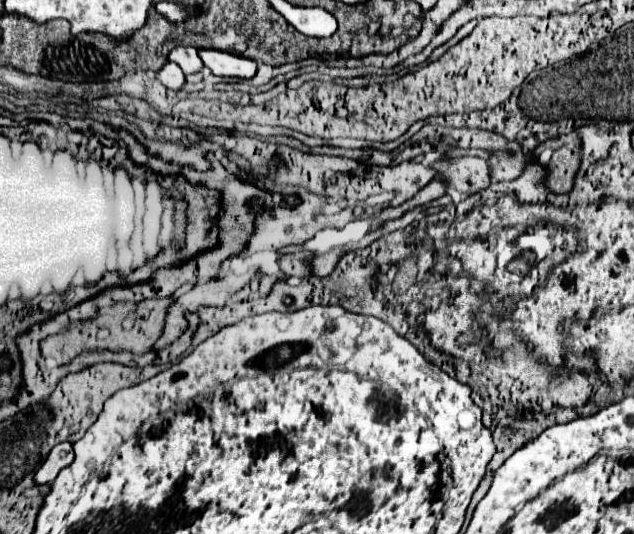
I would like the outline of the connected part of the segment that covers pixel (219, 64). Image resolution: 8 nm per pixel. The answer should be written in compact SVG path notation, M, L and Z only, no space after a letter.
M200 49L200 59L204 65L220 77L238 77L238 79L252 79L256 75L256 63L240 57L240 55L230 55L224 51L214 51L214 49Z

